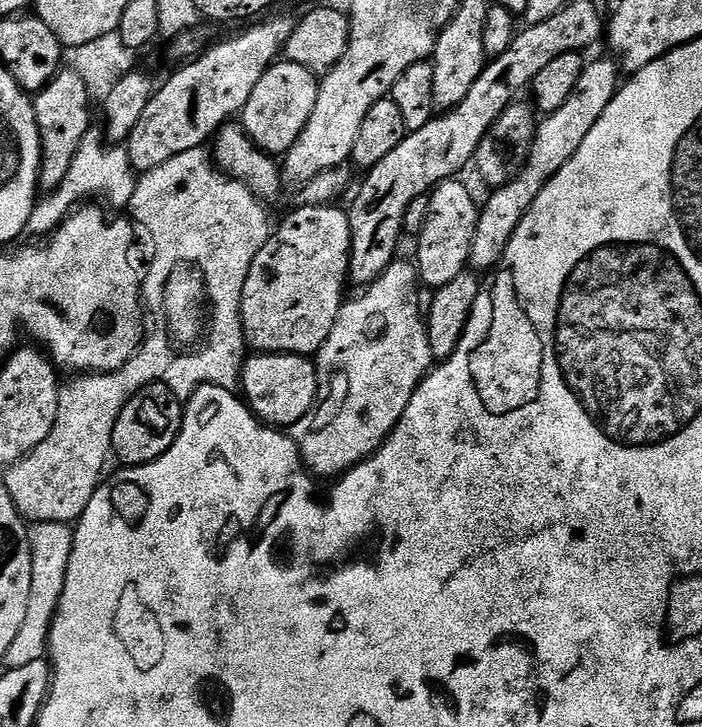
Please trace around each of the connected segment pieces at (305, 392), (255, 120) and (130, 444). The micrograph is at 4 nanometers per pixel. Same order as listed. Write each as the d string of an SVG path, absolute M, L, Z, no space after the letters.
M283 354L249 355L240 370L239 387L244 388L242 396L252 413L263 423L280 430L291 429L316 405L316 395L320 389L316 365L309 357Z
M277 62L262 74L258 86L254 86L254 94L250 94L250 102L246 102L242 113L243 131L260 151L276 158L283 157L290 146L298 142L298 134L306 130L306 122L310 122L310 114L314 114L319 93L317 73L306 70L306 66Z
M147 384L137 396L133 396L130 402L126 402L122 414L118 414L112 435L112 452L124 466L149 464L162 454L166 454L166 450L170 450L183 424L182 401L166 385Z

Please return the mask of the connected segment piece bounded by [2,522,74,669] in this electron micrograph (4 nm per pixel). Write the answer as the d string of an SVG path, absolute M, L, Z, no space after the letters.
M62 522L33 523L28 530L28 541L32 551L32 569L30 570L30 606L26 610L26 619L22 621L10 650L2 657L5 669L21 668L29 662L45 659L48 651L48 639L56 611L66 586L66 570L70 566L73 529Z

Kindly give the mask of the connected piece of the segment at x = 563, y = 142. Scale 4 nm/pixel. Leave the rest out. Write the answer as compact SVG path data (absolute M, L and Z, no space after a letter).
M607 59L596 60L593 64L592 61L585 63L582 78L578 78L570 98L566 98L566 102L562 102L558 110L547 113L543 117L544 120L541 119L537 123L528 161L525 162L520 173L501 188L495 189L491 193L492 197L485 204L483 201L468 259L473 269L492 270L499 265L514 230L522 222L522 218L528 213L540 191L544 189L545 184L550 183L554 174L558 174L558 170L562 170L562 166L566 166L566 162L570 162L570 158L574 158L578 146L582 146L594 122L602 118L602 110L606 110L609 102L616 97L616 90L622 83L622 72L615 59Z

